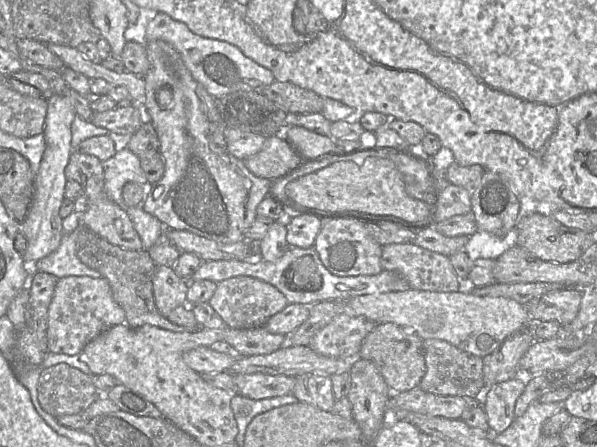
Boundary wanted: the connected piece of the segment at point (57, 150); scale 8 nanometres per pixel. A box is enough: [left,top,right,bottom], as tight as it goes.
[20,94,76,268]

